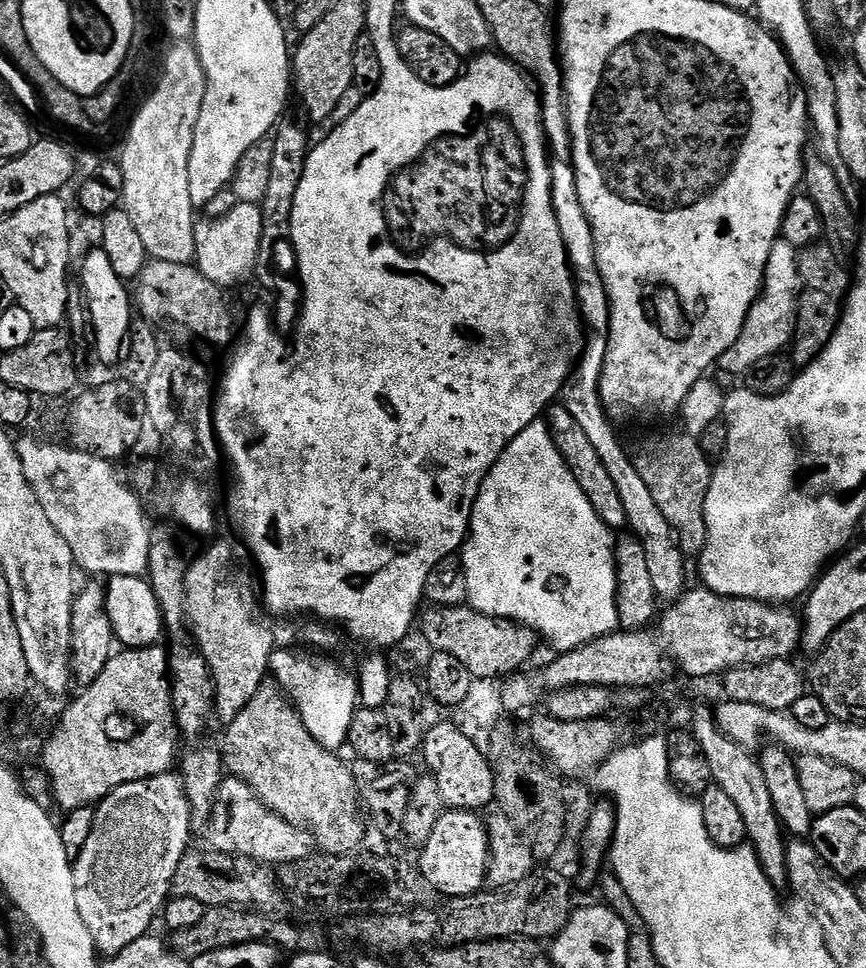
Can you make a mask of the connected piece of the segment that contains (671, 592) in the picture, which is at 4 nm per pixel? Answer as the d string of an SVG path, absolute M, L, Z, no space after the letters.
M590 350L577 363L568 380L564 383L561 399L566 410L582 425L583 432L590 437L598 458L602 458L602 466L606 466L614 487L622 497L622 506L626 506L627 527L631 535L644 543L646 562L650 569L650 579L654 581L657 601L671 606L684 595L689 583L688 572L684 569L686 557L677 541L675 532L666 518L662 518L662 510L658 510L658 502L654 502L654 494L650 494L646 482L642 482L642 474L638 474L635 459L624 449L620 436L616 433L617 425L609 420L600 397L600 380L604 370L603 351Z

